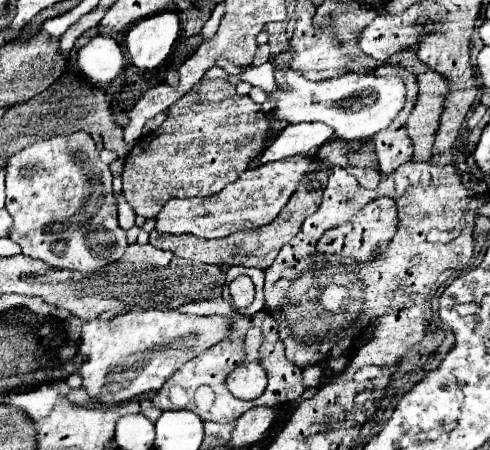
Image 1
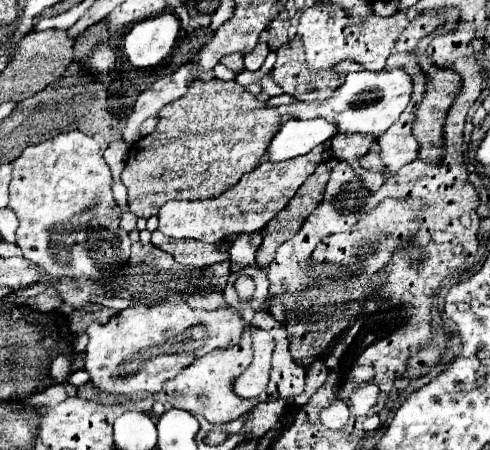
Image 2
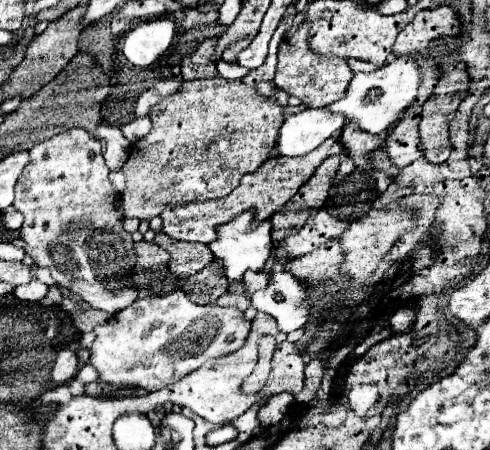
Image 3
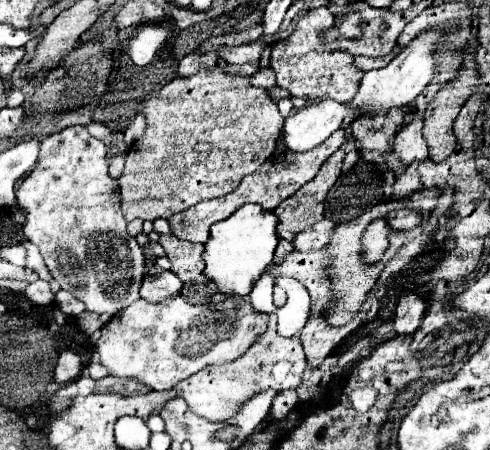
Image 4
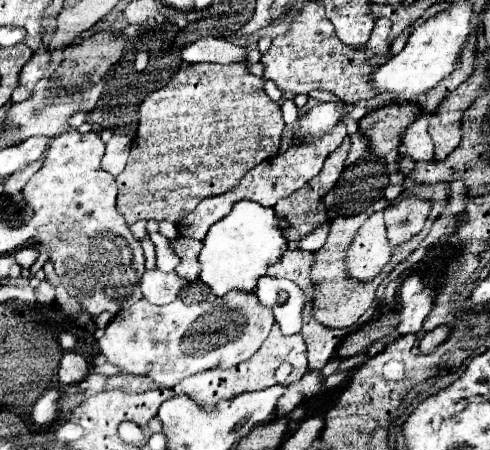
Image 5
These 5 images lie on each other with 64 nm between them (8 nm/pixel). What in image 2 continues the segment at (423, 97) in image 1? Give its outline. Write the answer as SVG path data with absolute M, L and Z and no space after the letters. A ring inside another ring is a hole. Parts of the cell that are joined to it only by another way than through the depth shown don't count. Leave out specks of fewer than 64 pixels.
M456 8L450 9L447 12L445 24L437 27L429 35L422 38L415 50L415 56L419 60L419 65L422 70L426 70L426 76L428 76L428 84L426 84L426 92L424 92L424 98L416 110L416 120L412 124L412 134L416 136L418 144L420 144L420 152L418 152L418 158L422 162L438 162L442 156L444 156L444 150L442 150L442 126L444 126L444 116L454 100L454 96L460 92L460 76L452 70L444 70L444 68L438 68L434 66L433 62L425 55L425 50L428 48L431 39L436 36L453 30L456 30L459 22L459 12Z

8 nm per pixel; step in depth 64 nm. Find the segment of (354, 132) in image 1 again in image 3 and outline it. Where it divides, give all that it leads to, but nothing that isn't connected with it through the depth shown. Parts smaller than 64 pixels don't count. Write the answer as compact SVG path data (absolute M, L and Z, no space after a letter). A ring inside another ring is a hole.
M396 58L374 72L368 74L356 72L348 84L346 94L336 102L328 104L324 110L332 114L342 114L346 120L344 124L358 122L358 128L364 132L370 134L386 132L400 118L400 114L414 102L418 84L420 84L420 70L414 58Z

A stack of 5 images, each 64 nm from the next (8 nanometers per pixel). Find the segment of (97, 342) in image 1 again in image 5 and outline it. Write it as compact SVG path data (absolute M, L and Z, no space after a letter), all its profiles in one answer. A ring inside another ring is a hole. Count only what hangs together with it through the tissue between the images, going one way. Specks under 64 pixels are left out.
M232 290L214 302L200 302L200 304L184 304L180 298L176 298L166 306L154 306L142 298L128 310L122 310L112 318L112 322L106 326L104 336L98 340L98 346L100 352L106 356L106 360L118 366L122 374L148 376L158 384L158 388L174 388L180 380L198 374L202 370L232 368L248 360L266 340L272 324L274 324L272 310L262 306L252 292Z

